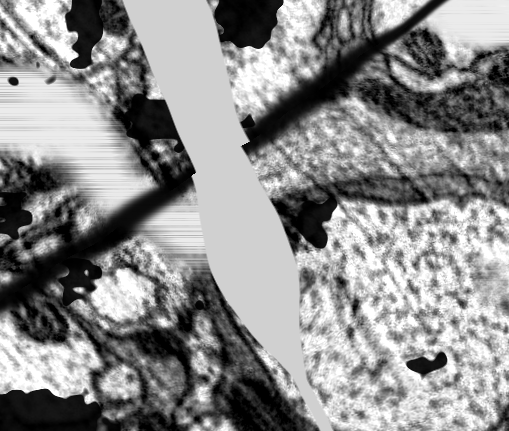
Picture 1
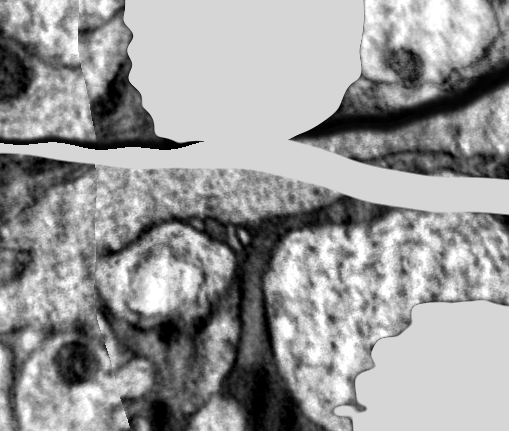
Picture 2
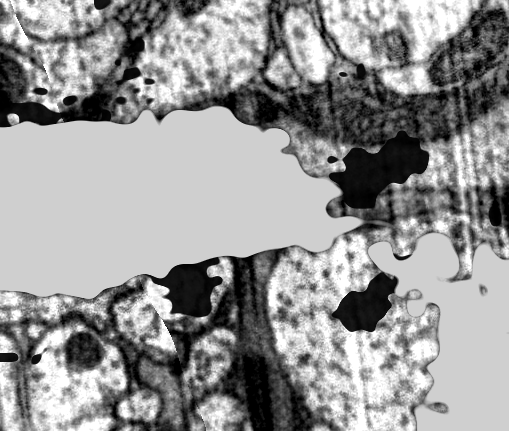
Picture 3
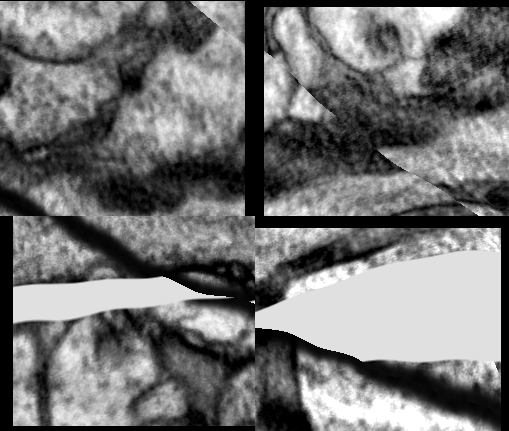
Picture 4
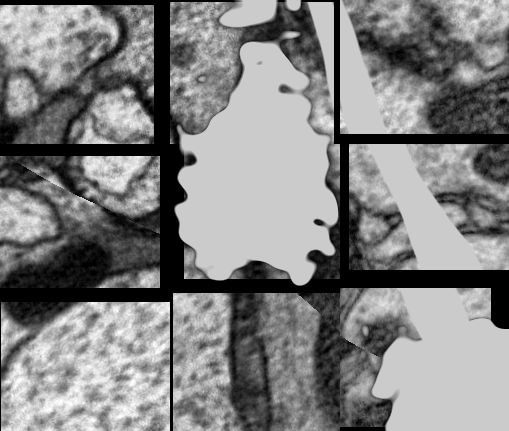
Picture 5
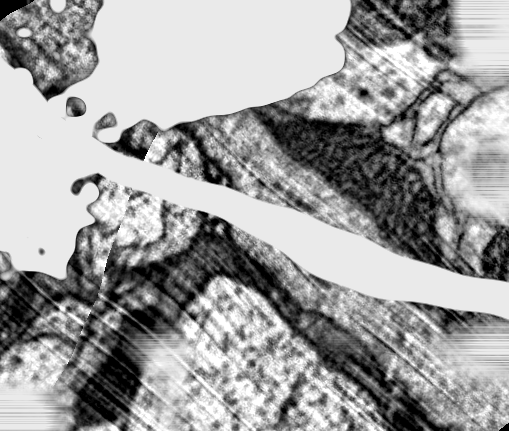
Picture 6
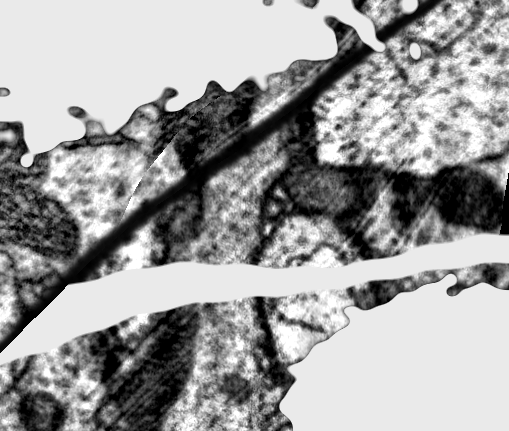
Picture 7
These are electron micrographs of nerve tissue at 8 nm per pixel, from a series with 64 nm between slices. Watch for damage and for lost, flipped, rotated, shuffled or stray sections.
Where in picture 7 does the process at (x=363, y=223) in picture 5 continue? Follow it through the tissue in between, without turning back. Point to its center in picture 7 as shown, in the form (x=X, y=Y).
(x=139, y=130)

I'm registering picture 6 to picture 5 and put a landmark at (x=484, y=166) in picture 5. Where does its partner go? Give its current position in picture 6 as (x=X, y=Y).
(x=435, y=50)

